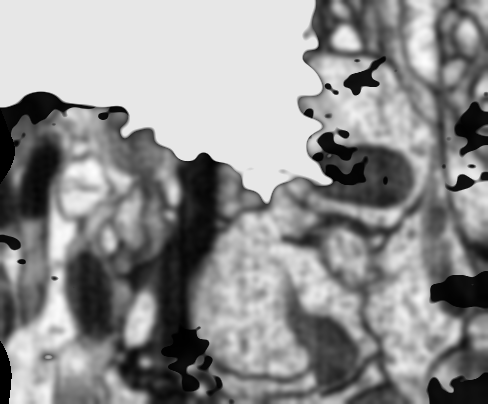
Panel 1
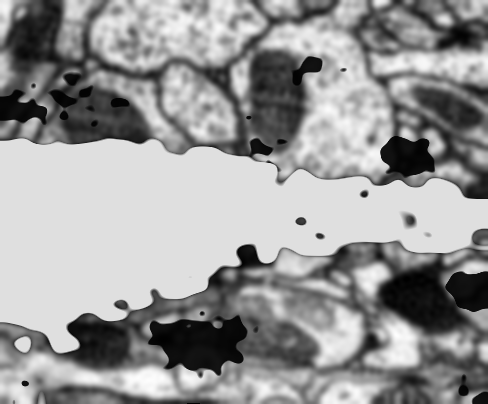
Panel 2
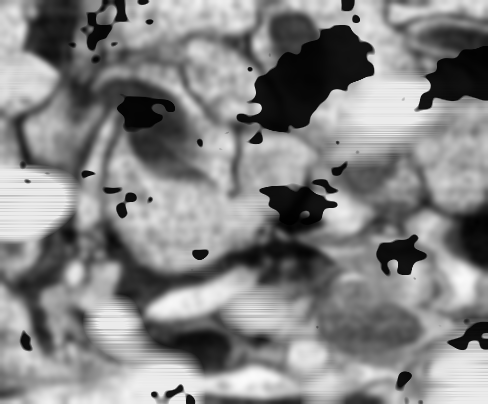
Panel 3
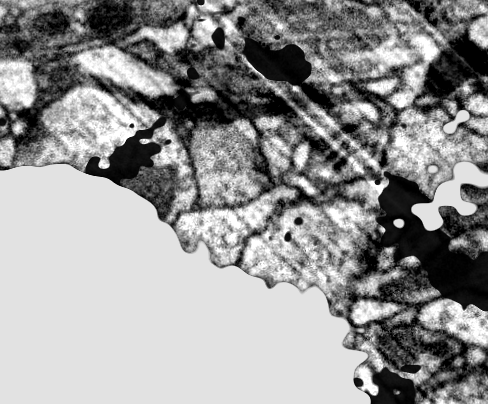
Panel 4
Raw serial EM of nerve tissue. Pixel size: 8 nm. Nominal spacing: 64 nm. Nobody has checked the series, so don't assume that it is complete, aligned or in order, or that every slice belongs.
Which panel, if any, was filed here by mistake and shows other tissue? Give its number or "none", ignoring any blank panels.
none

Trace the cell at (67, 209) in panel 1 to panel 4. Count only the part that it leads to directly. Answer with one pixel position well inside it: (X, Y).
(215, 1)

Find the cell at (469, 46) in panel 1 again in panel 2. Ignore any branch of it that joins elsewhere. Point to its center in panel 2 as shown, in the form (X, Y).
(446, 20)

